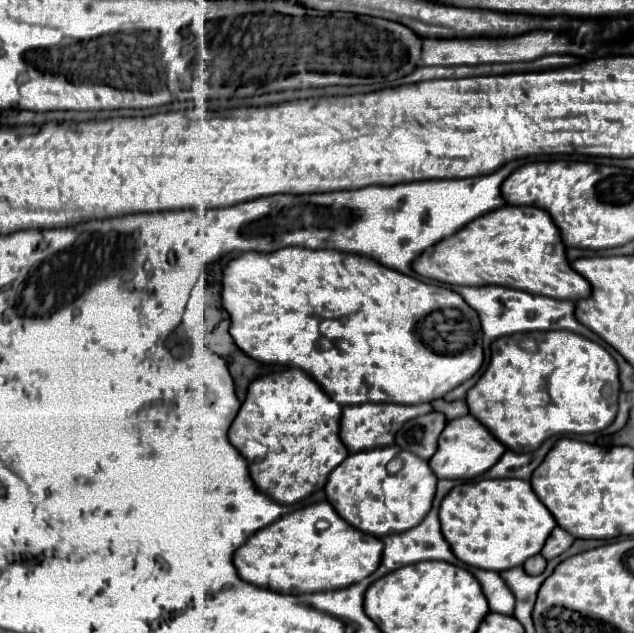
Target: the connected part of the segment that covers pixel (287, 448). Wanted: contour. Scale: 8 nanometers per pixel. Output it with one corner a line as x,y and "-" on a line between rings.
286,368
259,377
249,385
247,399
231,423
229,441
247,459
255,487
281,505
293,505
323,489
329,473
349,455
347,447
339,439
339,421
341,405
335,405
335,401
331,401
323,389
315,385
315,379
303,373
303,369

